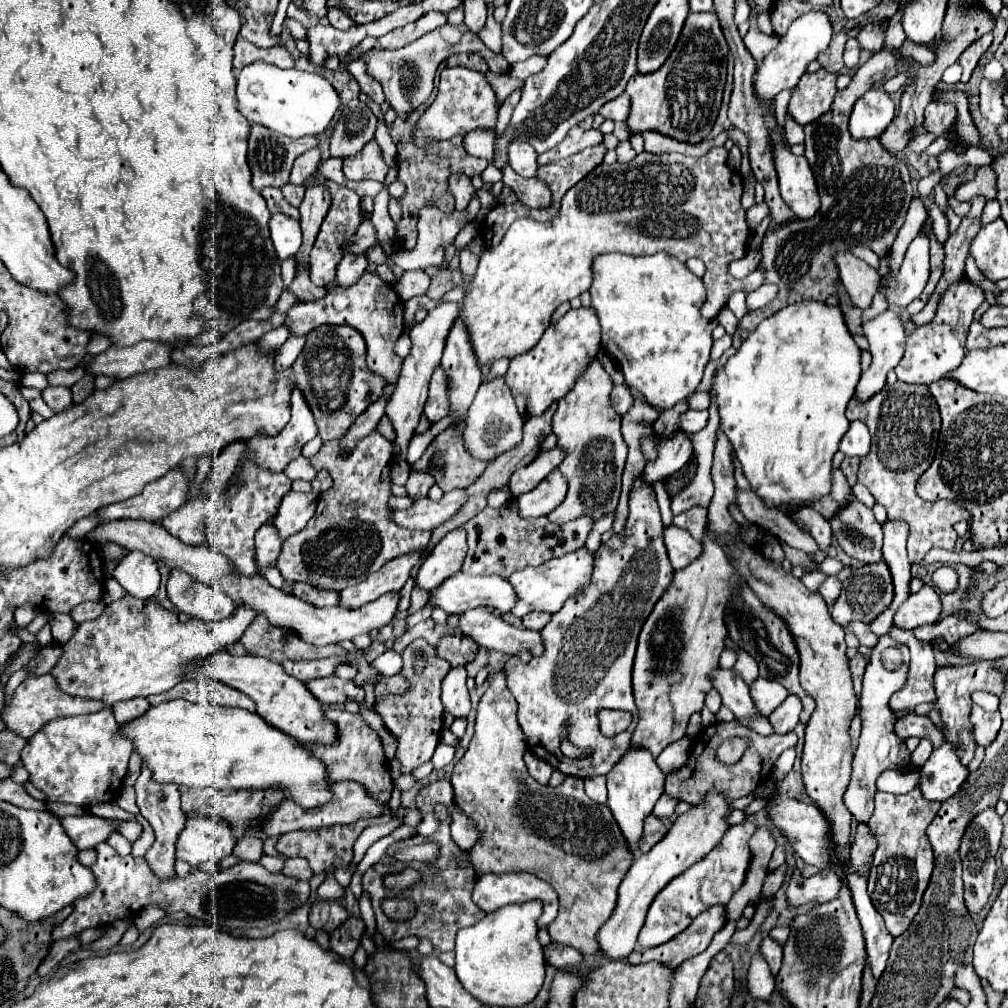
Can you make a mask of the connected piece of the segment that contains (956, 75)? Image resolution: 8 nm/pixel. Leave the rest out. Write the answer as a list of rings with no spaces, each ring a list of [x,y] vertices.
[[[954,62],[952,66],[948,66],[948,68],[944,70],[942,80],[944,80],[946,84],[956,84],[956,82],[960,82],[960,74],[962,74],[962,66],[960,66],[958,62]]]

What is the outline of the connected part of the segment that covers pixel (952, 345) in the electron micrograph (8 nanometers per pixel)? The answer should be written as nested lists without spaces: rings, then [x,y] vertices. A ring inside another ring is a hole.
[[[960,280],[956,286],[948,288],[944,292],[944,298],[940,298],[936,318],[926,326],[918,326],[916,332],[908,336],[904,358],[896,366],[898,380],[908,384],[930,384],[930,382],[938,382],[948,372],[956,370],[956,366],[960,366],[960,362],[966,356],[966,348],[964,348],[966,334],[974,320],[974,312],[982,302],[984,302],[984,292],[972,282]]]

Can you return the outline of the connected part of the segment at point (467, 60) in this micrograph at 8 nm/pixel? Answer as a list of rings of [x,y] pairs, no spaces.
[[[454,54],[446,60],[446,64],[448,66],[464,66],[464,68],[470,68],[470,70],[476,70],[482,74],[488,72],[488,64],[480,54]]]

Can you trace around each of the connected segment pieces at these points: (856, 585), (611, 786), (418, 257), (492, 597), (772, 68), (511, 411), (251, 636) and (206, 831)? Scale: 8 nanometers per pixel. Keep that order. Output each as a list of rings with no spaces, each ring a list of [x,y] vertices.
[[[880,560],[876,564],[866,564],[866,566],[856,568],[852,572],[852,576],[842,582],[842,592],[840,592],[838,600],[834,602],[830,614],[832,614],[834,622],[838,622],[840,626],[846,626],[852,620],[862,620],[862,622],[870,624],[878,614],[882,614],[890,606],[892,598],[894,598],[892,576],[890,576],[886,562]]]
[[[628,748],[626,754],[614,764],[614,768],[606,774],[608,786],[608,808],[612,810],[622,834],[628,838],[632,850],[636,850],[636,842],[640,838],[642,822],[652,812],[656,800],[664,792],[664,772],[656,764],[654,756],[646,748]]]
[[[426,204],[420,210],[420,218],[418,218],[418,230],[424,230],[424,232],[420,232],[418,244],[416,244],[414,250],[396,250],[392,254],[384,254],[384,248],[380,248],[380,244],[374,244],[366,252],[366,256],[368,256],[366,260],[370,264],[386,264],[390,260],[390,262],[395,263],[405,271],[423,270],[423,267],[430,266],[446,268],[444,265],[444,248],[454,242],[454,238],[458,236],[458,232],[466,224],[468,224],[468,212],[466,210],[462,210],[462,212],[458,212],[458,210],[454,210],[454,212],[442,212],[436,204]]]
[[[454,574],[452,578],[444,580],[436,590],[430,592],[430,602],[436,606],[436,608],[442,608],[446,610],[448,614],[462,614],[470,608],[478,608],[478,606],[486,606],[486,608],[496,608],[500,610],[502,614],[510,614],[512,608],[516,606],[516,600],[518,600],[518,594],[514,592],[512,584],[498,576],[498,574],[486,574],[486,576],[472,576],[472,574]]]
[[[808,12],[794,20],[788,28],[788,32],[780,38],[780,44],[762,60],[762,66],[758,66],[754,90],[760,100],[760,106],[766,106],[780,90],[794,88],[800,80],[800,76],[806,72],[808,64],[816,60],[830,44],[832,38],[832,20],[826,12]]]
[[[498,376],[490,382],[480,384],[472,406],[468,408],[466,424],[468,426],[466,426],[464,440],[466,440],[468,450],[472,450],[472,454],[476,454],[476,458],[494,460],[504,450],[510,450],[510,446],[516,446],[520,442],[524,422],[520,418],[520,412],[516,408],[516,402],[512,398],[512,392],[508,390],[504,376]]]
[[[264,614],[256,616],[256,620],[244,632],[240,640],[242,646],[252,656],[262,656],[272,662],[282,660],[312,660],[312,658],[326,658],[326,656],[346,656],[342,646],[312,646],[304,642],[294,630],[286,630],[280,626],[272,626]]]
[[[194,814],[186,820],[184,830],[176,840],[176,858],[198,866],[206,860],[218,862],[220,858],[232,854],[236,840],[228,830],[228,824],[220,824],[212,818]]]

